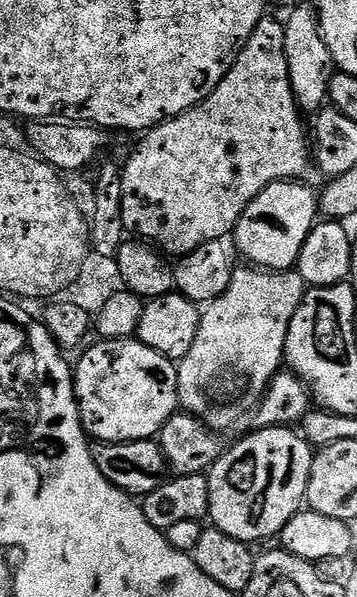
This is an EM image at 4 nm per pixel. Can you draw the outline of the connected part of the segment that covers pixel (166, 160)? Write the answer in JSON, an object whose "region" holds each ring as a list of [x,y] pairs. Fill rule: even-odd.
{"region":[[[265,18],[261,22],[257,22],[253,34],[249,34],[249,38],[243,43],[243,47],[232,59],[231,68],[225,74],[223,81],[217,86],[217,90],[213,90],[213,94],[209,94],[200,104],[196,104],[188,112],[182,112],[180,116],[175,116],[173,119],[166,120],[163,124],[150,129],[140,139],[144,140],[136,146],[135,153],[127,160],[127,165],[124,163],[121,168],[123,174],[121,214],[125,218],[125,226],[132,237],[154,246],[160,253],[166,254],[168,257],[170,257],[169,255],[172,258],[188,256],[193,250],[197,250],[197,246],[201,246],[205,242],[213,242],[222,236],[231,236],[241,218],[241,214],[247,209],[249,202],[253,202],[253,198],[257,198],[257,194],[261,194],[261,190],[265,190],[271,184],[276,184],[279,180],[298,181],[303,178],[307,171],[312,171],[313,152],[309,147],[309,134],[308,131],[306,134],[302,122],[299,121],[301,109],[295,103],[295,95],[289,82],[289,66],[285,58],[285,30],[283,26],[284,21],[282,19],[271,20],[271,18]]]}

